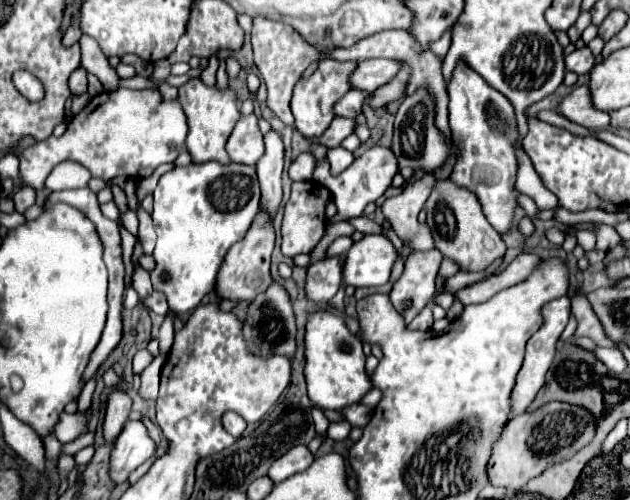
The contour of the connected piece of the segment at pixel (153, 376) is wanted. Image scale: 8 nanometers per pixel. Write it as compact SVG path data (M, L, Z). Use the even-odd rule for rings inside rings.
M157 356L149 368L145 368L141 372L141 388L139 394L145 400L155 400L157 398L157 390L159 390L159 376L161 376L161 366L163 366L165 358Z

